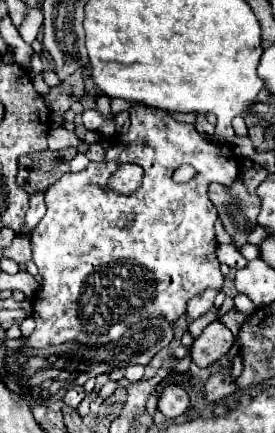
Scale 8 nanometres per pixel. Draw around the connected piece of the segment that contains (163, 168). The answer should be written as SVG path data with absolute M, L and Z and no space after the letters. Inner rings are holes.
M134 105L130 121L130 133L118 137L118 141L106 151L104 163L90 163L84 171L66 173L44 195L48 211L30 235L32 261L36 263L44 283L38 287L32 301L36 329L30 337L26 337L26 347L36 349L44 345L60 345L70 339L88 345L108 343L108 339L118 339L132 323L146 317L164 317L174 323L186 313L186 303L194 295L206 287L222 289L224 277L216 257L218 241L214 235L216 209L206 191L212 181L232 185L238 177L240 169L234 157L226 155L234 151L230 145L218 145L202 139L192 123L176 123L166 111ZM120 163L136 163L144 169L140 187L130 195L120 195L108 185L110 175ZM186 163L196 169L196 175L188 183L174 183L172 173Z

